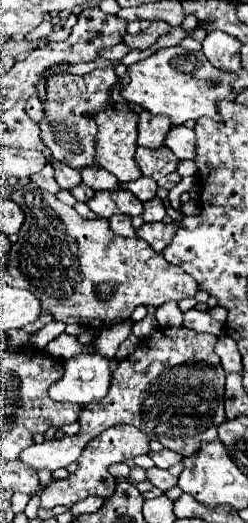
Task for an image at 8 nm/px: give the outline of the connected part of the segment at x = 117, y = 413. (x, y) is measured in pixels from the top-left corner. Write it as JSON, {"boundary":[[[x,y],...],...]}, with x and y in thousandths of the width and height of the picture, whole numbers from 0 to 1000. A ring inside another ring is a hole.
{"boundary":[[[649,625],[609,644],[560,652],[552,667],[480,694],[480,702],[456,713],[448,740],[423,755],[423,763],[367,771],[335,782],[319,793],[319,828],[294,836],[254,839],[198,839],[165,851],[125,851],[85,866],[85,881],[109,885],[133,897],[198,897],[222,901],[238,893],[270,893],[278,885],[310,881],[327,862],[351,855],[359,843],[375,843],[407,824],[480,813],[520,809],[569,820],[577,828],[609,832],[617,843],[657,847],[673,859],[714,862],[730,870],[778,870],[819,843],[875,839],[875,816],[915,805],[907,782],[899,782],[899,744],[907,744],[907,709],[875,686],[875,675],[859,671],[875,656],[867,641],[843,637],[794,637],[754,625]]]}

